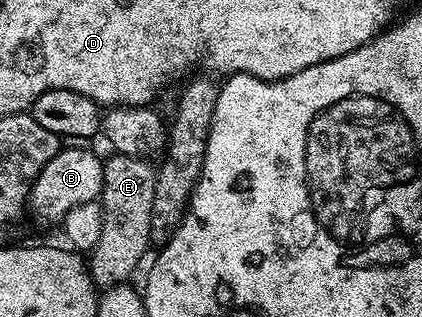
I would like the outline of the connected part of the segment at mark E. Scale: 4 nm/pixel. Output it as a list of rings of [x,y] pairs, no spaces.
[[[112,153],[103,164],[103,192],[101,205],[101,240],[89,252],[89,269],[96,287],[110,288],[128,281],[127,278],[139,266],[143,253],[150,243],[150,209],[153,207],[154,182],[156,167],[150,166],[147,158],[131,158],[127,154]]]

